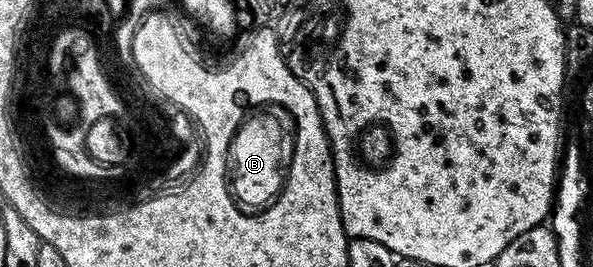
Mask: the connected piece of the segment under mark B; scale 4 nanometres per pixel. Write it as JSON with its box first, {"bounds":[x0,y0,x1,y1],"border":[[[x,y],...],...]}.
{"bounds":[223,100,299,220],"border":[[[281,100],[247,101],[240,109],[241,122],[229,147],[223,152],[223,192],[231,200],[231,208],[247,220],[267,216],[271,208],[279,208],[287,184],[291,184],[291,168],[295,168],[295,152],[299,152],[296,120]]]}

